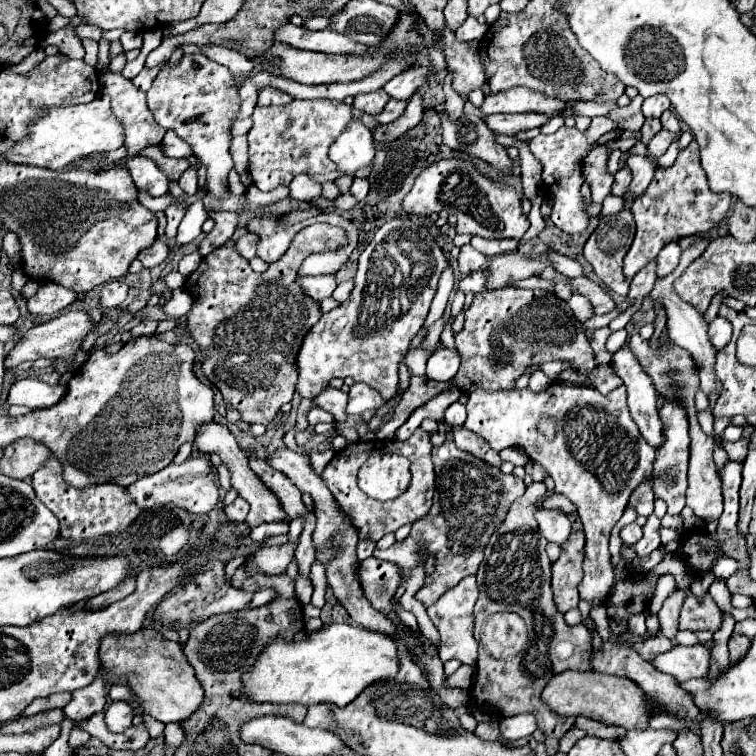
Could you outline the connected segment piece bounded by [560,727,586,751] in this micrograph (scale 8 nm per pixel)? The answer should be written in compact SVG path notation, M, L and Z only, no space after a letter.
M572 727L572 729L562 737L562 741L560 741L560 751L570 751L570 747L572 747L578 739L582 739L582 737L586 737L586 733L584 733L582 729L578 729L578 727Z

